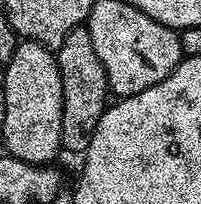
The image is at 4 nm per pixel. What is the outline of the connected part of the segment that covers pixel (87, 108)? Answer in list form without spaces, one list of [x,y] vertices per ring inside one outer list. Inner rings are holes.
[[[87,26],[72,28],[62,38],[62,46],[55,49],[58,74],[62,74],[62,138],[61,149],[65,153],[83,154],[90,146],[92,131],[98,126],[100,115],[104,113],[110,100],[108,79],[98,53],[94,51],[94,41]]]

